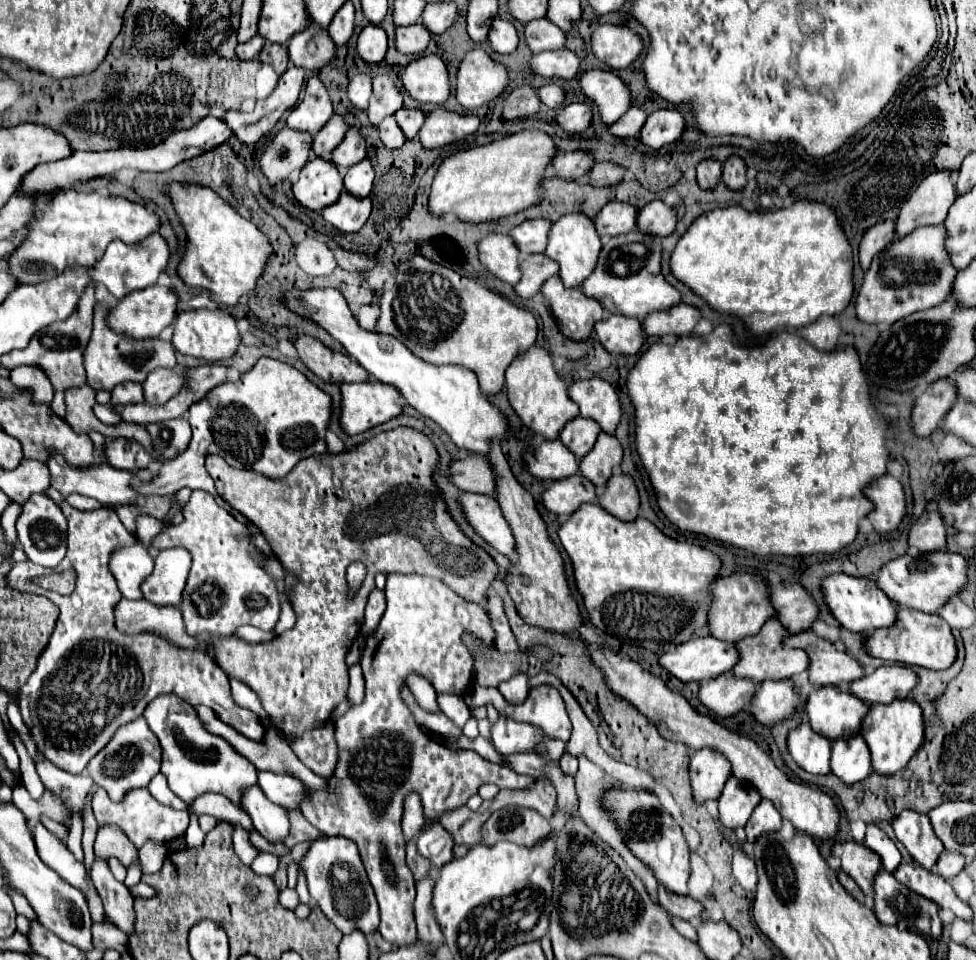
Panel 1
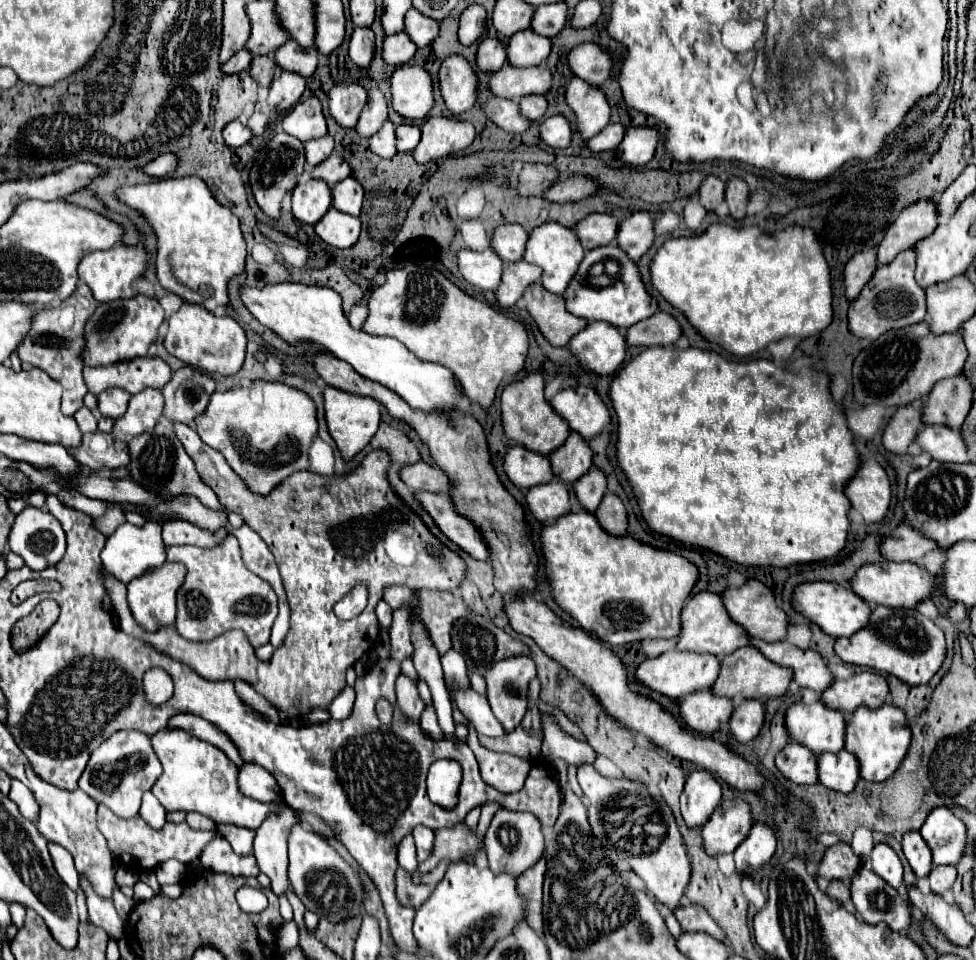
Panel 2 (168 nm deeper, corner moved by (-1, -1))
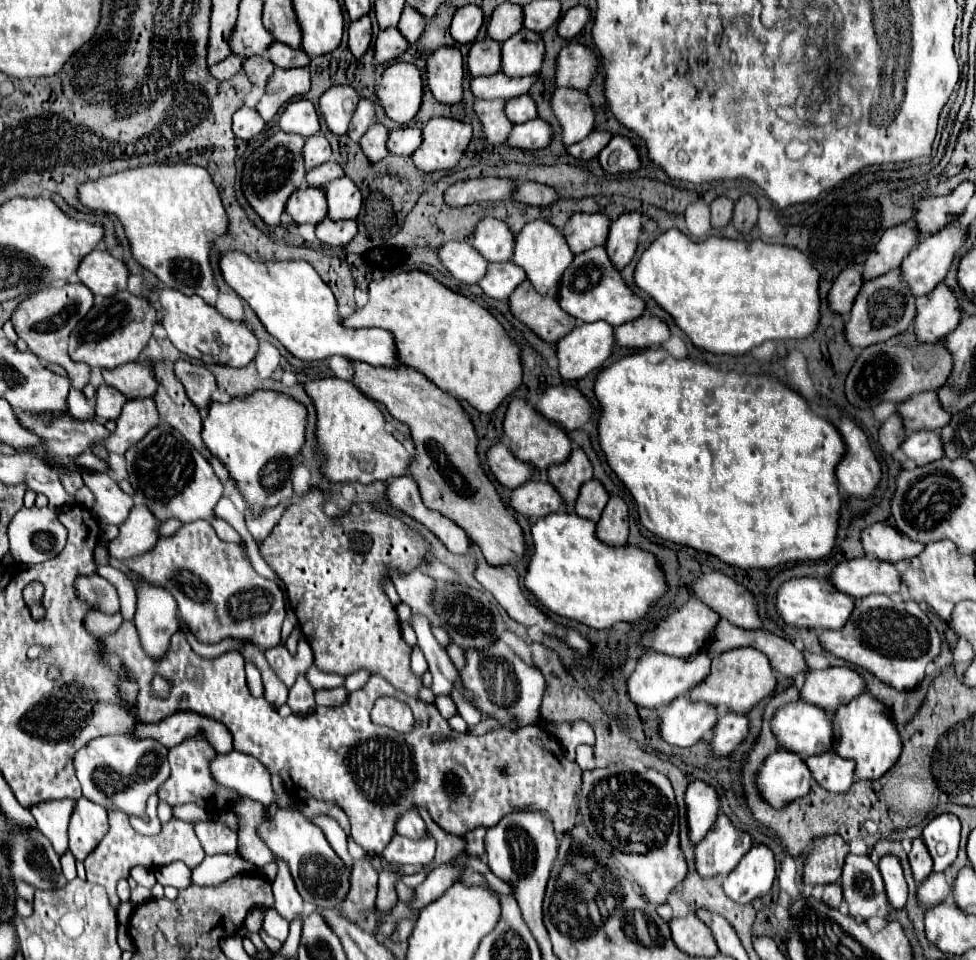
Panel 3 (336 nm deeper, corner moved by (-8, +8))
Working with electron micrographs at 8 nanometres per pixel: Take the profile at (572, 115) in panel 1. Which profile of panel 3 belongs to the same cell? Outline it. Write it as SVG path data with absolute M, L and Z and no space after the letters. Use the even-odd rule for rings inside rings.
M541 117L513 127L507 143L519 149L543 149L553 141L553 125Z

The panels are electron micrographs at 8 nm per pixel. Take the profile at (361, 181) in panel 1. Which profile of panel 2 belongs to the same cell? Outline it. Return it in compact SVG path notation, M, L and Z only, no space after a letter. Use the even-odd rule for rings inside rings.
M352 176L332 186L332 206L344 214L358 216L362 208L362 198L364 198L364 188Z

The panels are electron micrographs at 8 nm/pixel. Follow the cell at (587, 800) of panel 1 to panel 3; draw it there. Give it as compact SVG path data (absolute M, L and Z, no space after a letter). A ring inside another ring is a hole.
M585 721L557 725L557 737L559 737L559 742L563 745L569 761L575 761L575 747L577 745L595 743L595 734L591 728L591 725Z

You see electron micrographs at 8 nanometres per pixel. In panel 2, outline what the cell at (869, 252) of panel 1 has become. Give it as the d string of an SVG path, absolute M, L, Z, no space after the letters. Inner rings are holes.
M864 248L862 252L854 254L846 268L844 268L844 290L848 302L852 302L860 290L868 284L876 270L876 250L874 248Z

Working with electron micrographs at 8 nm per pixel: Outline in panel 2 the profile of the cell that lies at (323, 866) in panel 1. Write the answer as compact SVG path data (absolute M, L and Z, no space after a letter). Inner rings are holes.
M296 824L288 834L288 880L296 896L302 900L306 910L326 918L330 922L342 922L362 914L364 890L358 874L344 862L344 858L316 832Z

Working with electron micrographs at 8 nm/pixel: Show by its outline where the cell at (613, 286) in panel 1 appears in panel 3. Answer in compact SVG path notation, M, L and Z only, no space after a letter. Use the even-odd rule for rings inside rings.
M595 247L595 249L589 249L585 253L579 253L575 255L573 263L569 265L569 269L565 271L563 279L561 279L561 287L559 287L559 303L563 307L563 311L567 311L569 315L573 315L575 319L579 321L585 321L585 323L593 323L593 321L607 321L611 323L613 327L619 327L627 321L633 321L637 317L643 315L645 311L645 301L633 293L633 289L625 283L621 271L613 265L613 261L607 257L607 251L605 247ZM587 263L593 263L597 267L601 267L601 279L599 283L593 287L593 289L587 289L587 291L577 291L575 289L575 275L577 275L577 269L587 265Z

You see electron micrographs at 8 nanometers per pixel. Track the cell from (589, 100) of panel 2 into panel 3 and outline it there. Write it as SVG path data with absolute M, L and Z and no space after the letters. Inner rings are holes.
M557 89L551 107L563 127L563 143L573 145L585 139L595 127L595 111L587 91L583 89Z

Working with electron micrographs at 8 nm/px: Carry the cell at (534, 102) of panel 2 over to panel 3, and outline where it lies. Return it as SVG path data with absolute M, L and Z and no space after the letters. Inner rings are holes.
M527 93L527 95L509 99L505 105L505 113L513 123L525 123L525 121L537 117L537 105L535 105L533 97Z

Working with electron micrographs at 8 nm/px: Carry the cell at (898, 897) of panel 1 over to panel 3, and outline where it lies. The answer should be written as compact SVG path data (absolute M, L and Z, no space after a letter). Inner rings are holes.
M849 853L843 867L843 893L849 905L849 913L867 921L869 917L887 919L893 911L887 905L887 893L883 889L883 877L877 865L869 859L869 855L853 855Z

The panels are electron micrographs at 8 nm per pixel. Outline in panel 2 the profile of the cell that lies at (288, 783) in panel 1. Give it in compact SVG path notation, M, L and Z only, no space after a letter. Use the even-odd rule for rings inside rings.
M244 764L238 768L238 790L254 798L258 802L280 802L280 788L276 786L276 780L268 770L256 764Z

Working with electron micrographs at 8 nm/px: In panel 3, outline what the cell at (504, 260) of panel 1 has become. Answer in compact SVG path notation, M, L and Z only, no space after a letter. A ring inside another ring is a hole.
M467 241L447 243L441 247L439 255L449 273L465 283L477 283L489 265L483 257L479 257L479 253L475 253L475 249L471 249L471 243Z

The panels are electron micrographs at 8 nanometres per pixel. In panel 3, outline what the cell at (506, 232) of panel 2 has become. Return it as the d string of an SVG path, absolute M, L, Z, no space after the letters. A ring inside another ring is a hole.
M485 217L475 227L473 247L487 261L509 261L513 245L515 245L515 233L501 219Z

